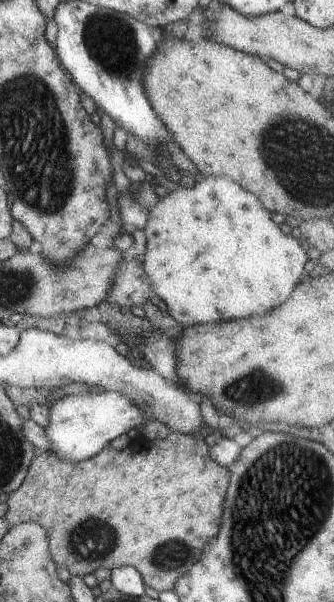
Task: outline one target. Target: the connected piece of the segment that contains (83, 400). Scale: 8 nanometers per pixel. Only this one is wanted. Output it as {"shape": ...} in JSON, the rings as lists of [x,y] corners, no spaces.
{"shape":[[[90,392],[65,396],[53,403],[45,436],[52,445],[52,454],[61,460],[82,462],[96,456],[110,442],[132,429],[141,430],[143,422],[153,420],[141,412],[141,408],[119,392]]]}

